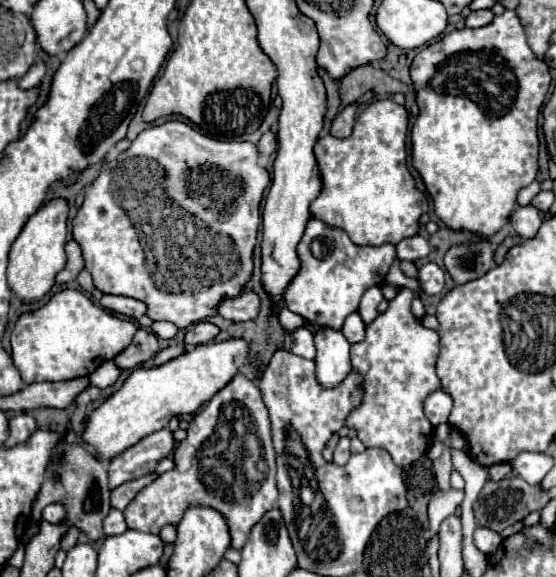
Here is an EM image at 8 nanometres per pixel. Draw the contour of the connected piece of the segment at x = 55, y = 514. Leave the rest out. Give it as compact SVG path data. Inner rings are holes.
M51 503L51 505L47 505L47 507L43 509L43 519L49 521L49 523L57 523L57 521L61 521L63 517L65 517L65 509L63 509L61 503Z

